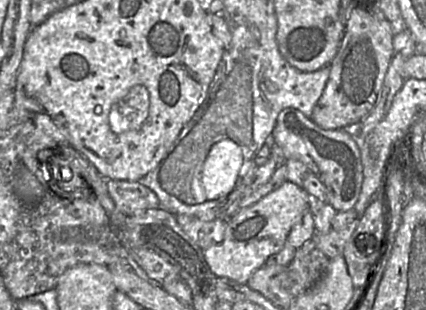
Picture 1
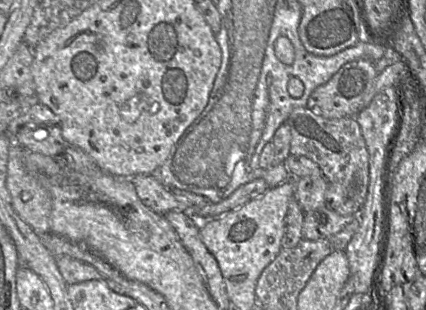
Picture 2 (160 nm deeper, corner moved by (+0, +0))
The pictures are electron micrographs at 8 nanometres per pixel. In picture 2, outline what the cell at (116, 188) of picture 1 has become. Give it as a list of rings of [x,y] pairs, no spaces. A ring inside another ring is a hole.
[[[138,175],[131,179],[139,199],[154,212],[165,215],[170,211],[188,211],[188,206],[180,202],[156,175]]]

